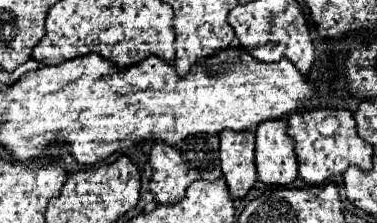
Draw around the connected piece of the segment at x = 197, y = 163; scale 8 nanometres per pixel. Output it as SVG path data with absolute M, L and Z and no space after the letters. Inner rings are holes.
M190 135L178 145L166 145L166 143L154 143L150 153L150 165L152 165L152 177L150 177L150 193L154 199L162 205L178 203L184 197L184 191L192 181L204 179L204 181L216 181L222 177L220 159L218 159L218 135Z

